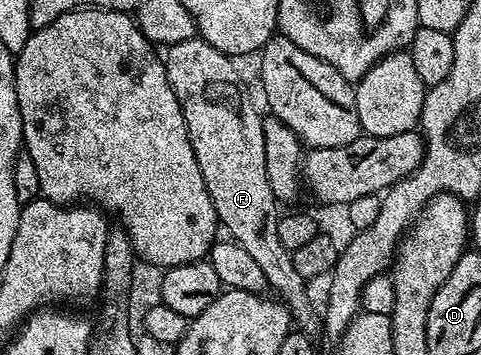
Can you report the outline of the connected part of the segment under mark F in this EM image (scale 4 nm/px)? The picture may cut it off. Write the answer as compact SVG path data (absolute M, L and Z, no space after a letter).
M200 36L192 38L191 40L183 40L179 44L168 47L164 51L163 61L165 64L165 71L167 72L167 80L171 84L171 88L175 92L175 96L179 100L179 108L183 112L183 120L187 124L187 132L189 133L189 139L191 140L191 148L195 152L195 160L199 164L199 172L203 172L203 184L207 184L207 192L211 196L211 204L215 204L215 212L217 213L217 221L223 227L230 239L241 245L241 247L248 252L251 257L254 258L255 264L259 264L259 268L263 268L263 276L267 276L269 281L269 290L280 301L284 302L291 311L292 321L295 323L296 329L300 333L305 334L308 338L316 339L323 330L323 318L317 310L313 307L313 302L309 299L309 290L307 287L307 279L303 276L299 276L299 272L295 272L295 264L293 263L292 253L283 248L283 243L279 241L279 224L277 223L279 217L279 203L275 192L271 188L271 180L267 180L267 152L265 151L265 124L262 115L257 115L257 110L251 103L245 99L245 94L236 86L237 82L237 70L233 67L234 59L230 55L219 52L219 48L215 48L211 44L207 44L200 38Z

